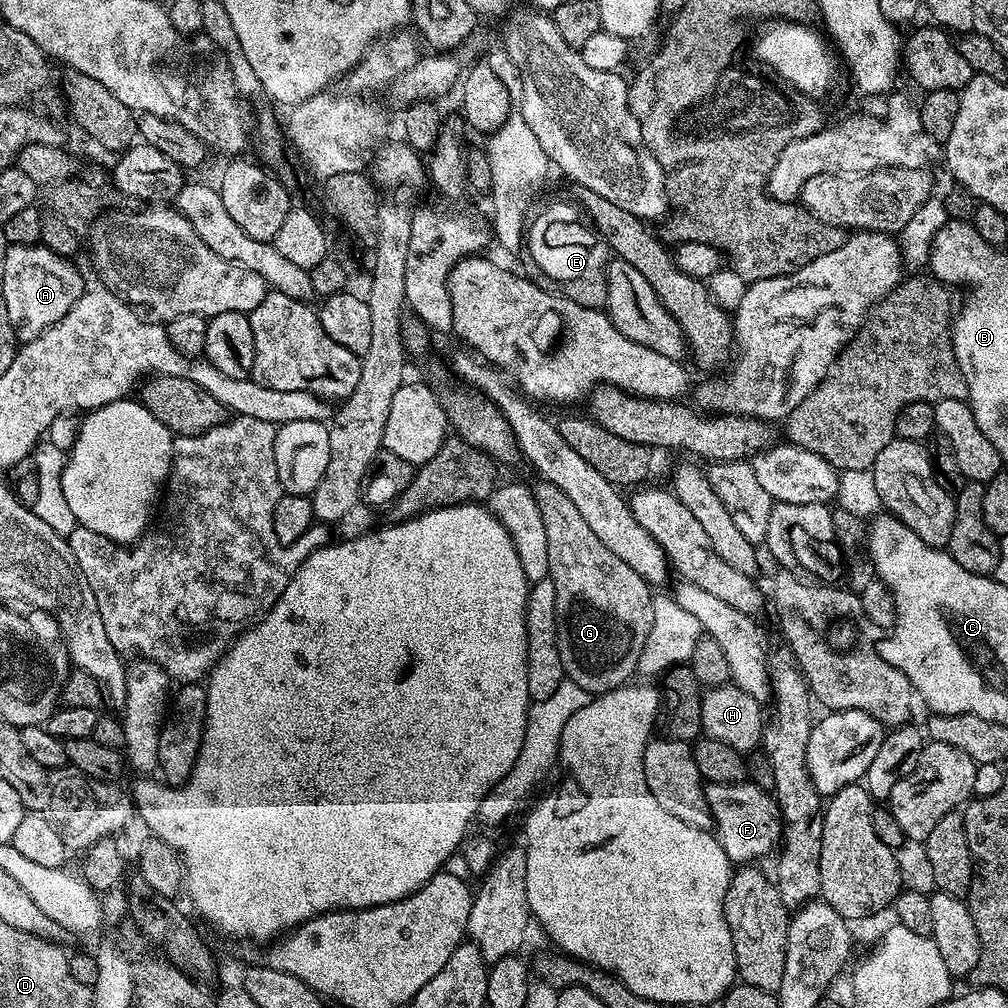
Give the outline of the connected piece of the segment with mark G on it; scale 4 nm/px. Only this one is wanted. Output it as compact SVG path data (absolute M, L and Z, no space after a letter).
M537 483L534 491L538 512L546 526L546 550L548 551L548 574L554 582L556 595L556 629L558 650L562 658L565 677L573 680L590 694L609 692L621 688L637 675L640 655L646 646L646 638L652 625L652 602L654 592L618 554L606 550L606 545L591 532L590 526L578 514L574 502L553 484Z

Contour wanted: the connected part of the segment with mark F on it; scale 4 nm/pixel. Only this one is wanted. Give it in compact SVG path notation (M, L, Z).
M708 784L704 797L710 806L714 825L714 835L720 841L722 850L726 850L733 865L756 862L759 856L775 849L782 840L782 821L780 805L776 803L771 791L763 792L756 784Z

